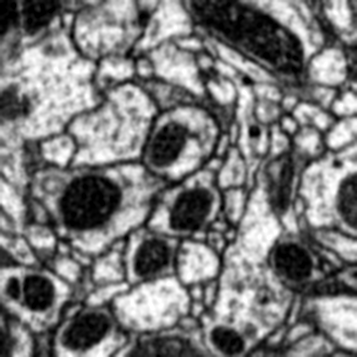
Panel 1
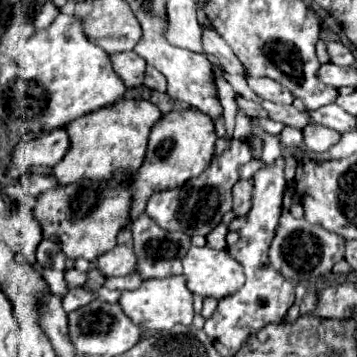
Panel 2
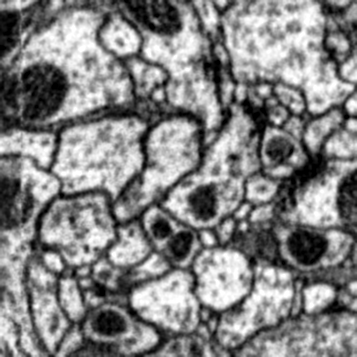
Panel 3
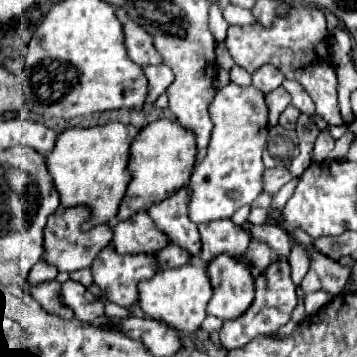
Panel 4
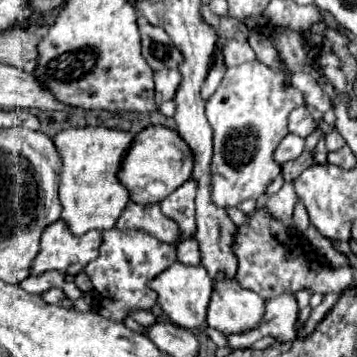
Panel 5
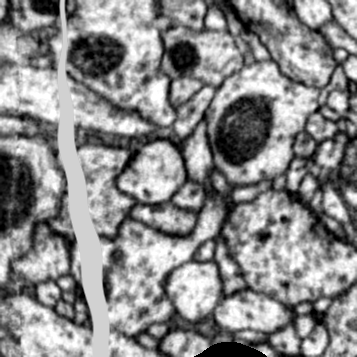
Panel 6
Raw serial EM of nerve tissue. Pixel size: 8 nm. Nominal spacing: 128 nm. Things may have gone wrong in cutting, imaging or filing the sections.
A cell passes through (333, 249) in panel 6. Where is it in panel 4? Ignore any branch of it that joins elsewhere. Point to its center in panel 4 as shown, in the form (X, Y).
(261, 255)

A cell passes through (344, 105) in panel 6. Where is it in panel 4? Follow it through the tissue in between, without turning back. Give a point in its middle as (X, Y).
(299, 95)

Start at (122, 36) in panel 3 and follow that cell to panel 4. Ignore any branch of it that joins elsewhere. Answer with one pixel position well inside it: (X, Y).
(139, 46)

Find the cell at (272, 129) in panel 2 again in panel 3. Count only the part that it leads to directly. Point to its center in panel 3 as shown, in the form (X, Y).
(295, 125)

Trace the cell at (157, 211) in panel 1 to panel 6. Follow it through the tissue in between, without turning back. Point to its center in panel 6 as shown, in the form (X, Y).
(256, 113)

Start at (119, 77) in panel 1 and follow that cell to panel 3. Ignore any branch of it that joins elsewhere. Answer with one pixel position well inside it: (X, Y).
(147, 78)

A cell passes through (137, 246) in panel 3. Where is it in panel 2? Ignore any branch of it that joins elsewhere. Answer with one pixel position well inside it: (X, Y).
(120, 262)

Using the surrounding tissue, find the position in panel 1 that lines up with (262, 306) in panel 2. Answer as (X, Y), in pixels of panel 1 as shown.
(264, 305)

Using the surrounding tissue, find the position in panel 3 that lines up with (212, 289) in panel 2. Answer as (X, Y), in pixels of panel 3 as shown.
(215, 289)

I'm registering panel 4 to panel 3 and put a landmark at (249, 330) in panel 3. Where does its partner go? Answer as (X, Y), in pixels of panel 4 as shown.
(249, 330)

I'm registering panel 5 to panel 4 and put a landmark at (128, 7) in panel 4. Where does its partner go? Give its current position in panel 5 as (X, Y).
(127, 3)

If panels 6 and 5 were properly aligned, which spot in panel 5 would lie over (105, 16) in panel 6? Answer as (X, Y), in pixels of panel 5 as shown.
(100, 12)

